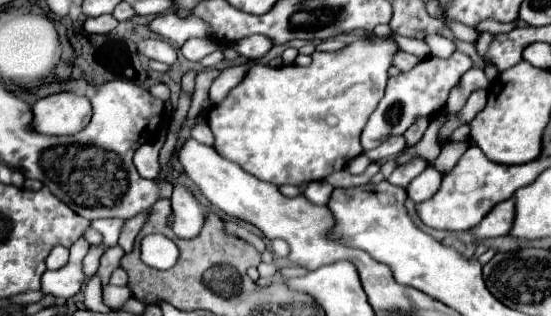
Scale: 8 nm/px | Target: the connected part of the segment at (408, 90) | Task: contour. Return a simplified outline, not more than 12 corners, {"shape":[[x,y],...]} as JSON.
{"shape":[[459,50],[389,78],[363,150],[433,118],[471,68]]}

